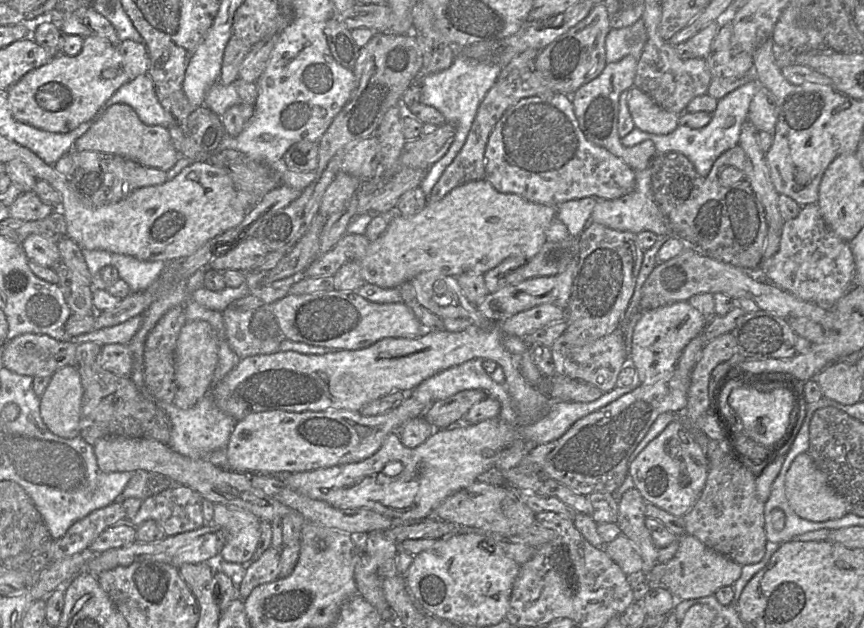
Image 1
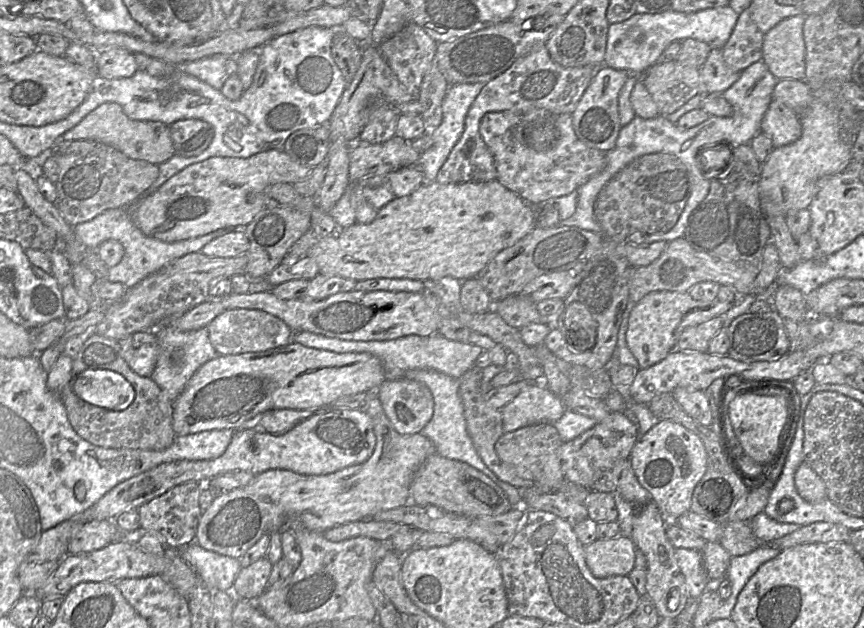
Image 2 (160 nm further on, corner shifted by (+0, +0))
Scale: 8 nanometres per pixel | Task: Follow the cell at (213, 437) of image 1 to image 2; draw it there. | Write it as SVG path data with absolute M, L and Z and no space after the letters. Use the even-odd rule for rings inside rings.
M167 324L161 325L153 331L158 340L159 352L150 378L171 401L174 401L182 393L192 375L218 354L210 342L207 327L183 332Z

